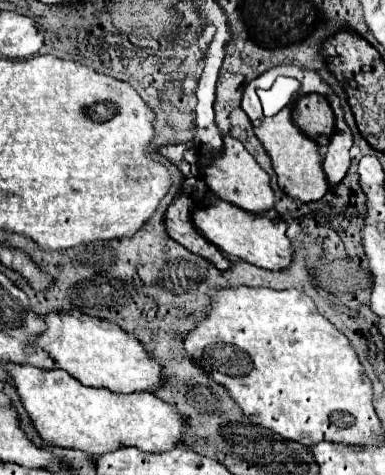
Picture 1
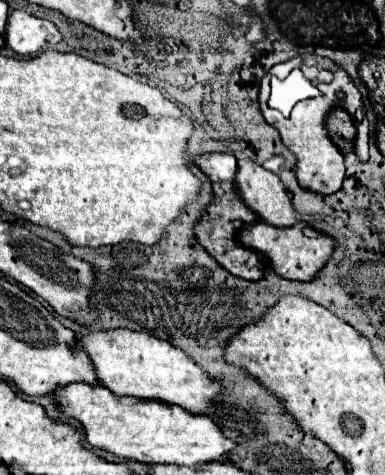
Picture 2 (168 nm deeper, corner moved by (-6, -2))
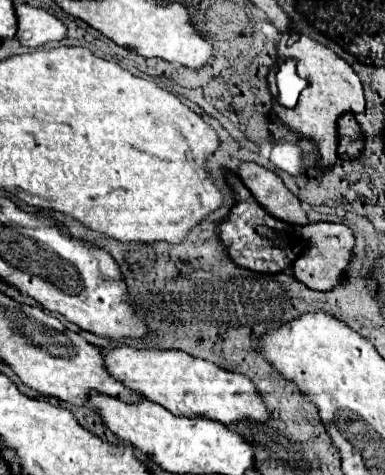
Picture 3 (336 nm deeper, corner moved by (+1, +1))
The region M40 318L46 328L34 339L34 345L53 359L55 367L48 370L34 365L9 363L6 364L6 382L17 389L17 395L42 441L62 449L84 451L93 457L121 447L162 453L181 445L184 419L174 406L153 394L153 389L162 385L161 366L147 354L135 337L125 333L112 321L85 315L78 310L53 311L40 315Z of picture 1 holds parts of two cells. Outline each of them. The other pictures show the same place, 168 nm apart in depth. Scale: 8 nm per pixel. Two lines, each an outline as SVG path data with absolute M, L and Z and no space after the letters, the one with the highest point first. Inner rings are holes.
M53 311L46 315L40 315L41 320L45 322L45 330L34 339L34 345L43 349L50 359L53 359L54 366L69 373L71 377L80 381L87 387L106 387L115 393L129 394L134 392L153 392L158 385L162 385L161 366L147 354L143 345L139 343L130 333L125 333L112 321L98 319L91 315L85 315L72 311Z
M6 364L8 373L7 383L11 383L17 389L17 395L25 407L25 411L37 430L38 437L49 445L62 449L84 451L96 457L103 453L117 450L121 447L135 447L147 453L162 453L181 445L184 436L184 419L174 409L158 398L153 392L134 392L129 394L115 393L106 387L87 387L80 381L71 377L62 369L40 369L28 364Z

